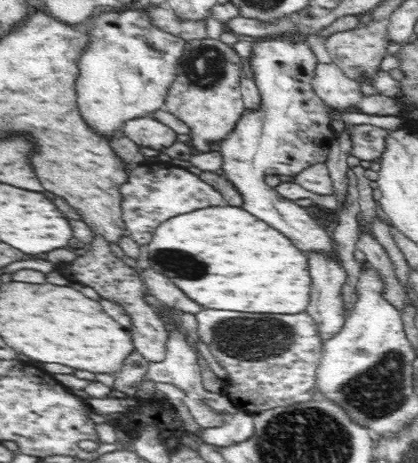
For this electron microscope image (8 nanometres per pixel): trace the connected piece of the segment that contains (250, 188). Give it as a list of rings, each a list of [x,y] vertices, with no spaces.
[[[270,35],[270,37],[264,37],[264,41],[252,43],[251,58],[248,59],[247,62],[250,64],[250,69],[252,69],[253,80],[256,82],[256,86],[258,86],[259,95],[261,96],[261,107],[256,112],[254,112],[254,110],[246,110],[245,115],[239,119],[235,129],[224,140],[220,141],[219,152],[222,154],[223,158],[223,167],[221,169],[224,170],[224,176],[234,184],[238,193],[242,194],[242,207],[244,207],[246,211],[250,211],[250,213],[256,215],[258,219],[266,221],[270,227],[282,231],[282,233],[286,235],[286,238],[290,239],[300,251],[304,251],[305,254],[308,254],[308,251],[317,251],[317,253],[325,253],[325,255],[331,255],[331,257],[336,256],[336,260],[338,260],[338,256],[335,252],[336,243],[332,239],[329,228],[321,226],[319,222],[316,222],[314,217],[308,214],[305,208],[301,208],[295,202],[282,197],[275,188],[268,186],[266,182],[264,182],[264,177],[268,175],[296,177],[296,175],[299,175],[304,169],[307,169],[308,166],[326,163],[328,159],[327,155],[330,151],[329,146],[334,139],[336,139],[336,133],[334,133],[331,125],[332,122],[329,119],[329,113],[332,112],[332,109],[328,108],[328,106],[324,104],[324,101],[316,95],[311,84],[311,79],[313,78],[315,67],[318,65],[318,62],[312,50],[310,50],[310,46],[306,43],[306,35]]]

